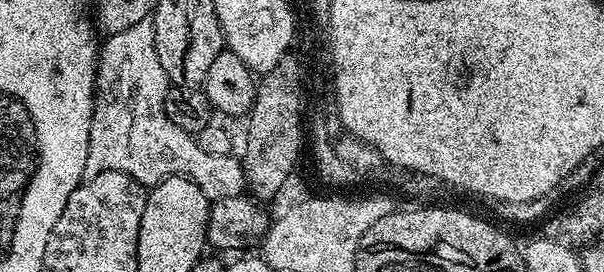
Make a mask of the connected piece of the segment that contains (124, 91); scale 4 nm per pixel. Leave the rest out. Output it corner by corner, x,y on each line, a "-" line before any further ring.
150,21
133,24
133,28
125,28
125,32
112,34
106,41
97,54
97,93
94,97
95,109
91,112
86,173
103,174
112,170
118,174
128,174
132,182
144,188
154,188
167,178
188,178
201,188
208,200
242,195
245,190
244,163
239,158
235,159
235,156
209,156
209,152
204,152
198,141
192,135
190,138
169,113
169,106
166,106
166,102
169,102
169,79
161,68
161,60
157,60

